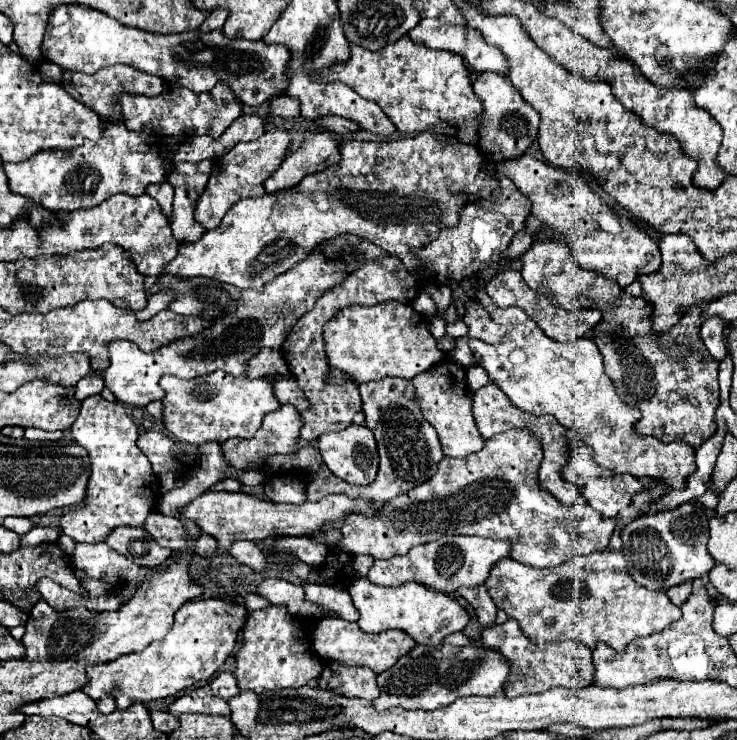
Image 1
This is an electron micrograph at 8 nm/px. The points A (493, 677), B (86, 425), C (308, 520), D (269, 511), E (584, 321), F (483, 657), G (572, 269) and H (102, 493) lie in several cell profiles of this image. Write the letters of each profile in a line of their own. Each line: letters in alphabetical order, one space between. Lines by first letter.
A F
B H
C D
E
G

